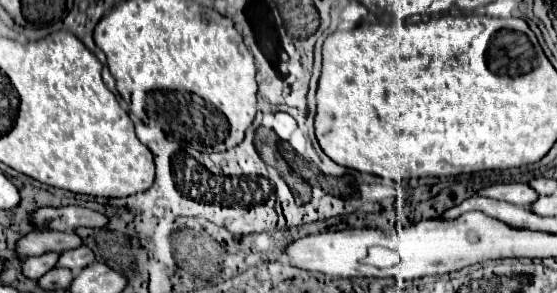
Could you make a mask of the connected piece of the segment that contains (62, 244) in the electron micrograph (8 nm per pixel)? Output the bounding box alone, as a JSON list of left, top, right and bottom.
[17,231,83,257]

